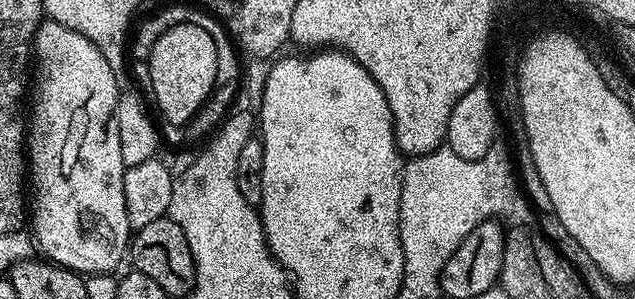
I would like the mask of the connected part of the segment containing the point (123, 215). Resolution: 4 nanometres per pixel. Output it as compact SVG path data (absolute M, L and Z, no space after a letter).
M45 19L38 31L36 31L36 36L32 39L32 47L34 49L34 56L40 59L40 89L36 92L36 101L32 104L32 116L30 112L30 119L26 124L26 168L30 173L30 224L32 220L32 228L30 227L30 235L34 241L35 247L38 249L39 255L43 259L57 264L60 268L69 268L72 272L79 272L85 277L91 278L91 276L96 276L99 272L112 272L120 264L120 259L125 259L126 253L130 248L130 229L127 220L127 208L126 208L126 194L123 193L123 176L125 172L124 163L122 162L122 146L118 146L118 126L116 125L116 98L118 95L118 85L116 79L114 78L114 70L110 70L110 62L106 62L106 58L98 50L98 46L94 46L94 42L90 42L82 34L78 34L74 30L70 30L66 26L62 26L58 22L54 22L50 19Z

